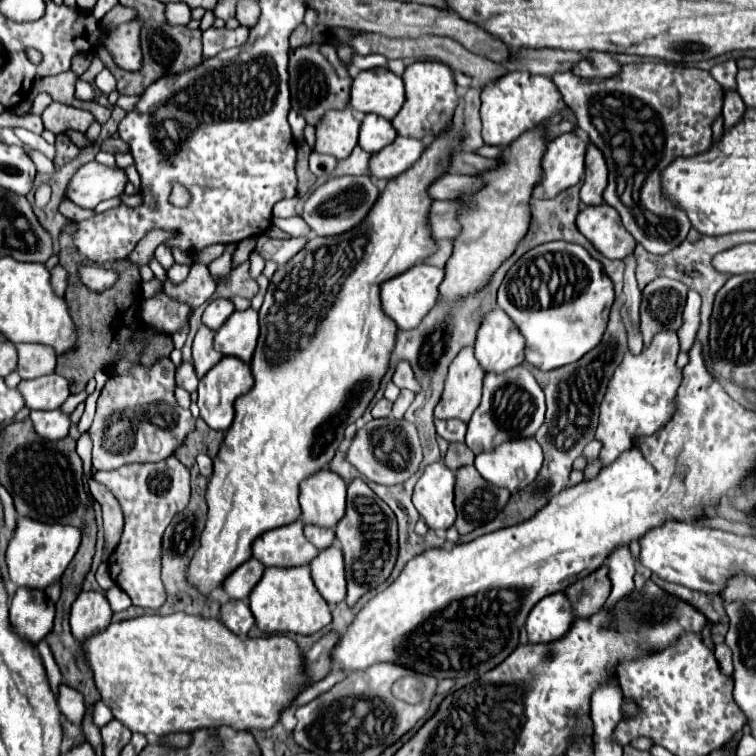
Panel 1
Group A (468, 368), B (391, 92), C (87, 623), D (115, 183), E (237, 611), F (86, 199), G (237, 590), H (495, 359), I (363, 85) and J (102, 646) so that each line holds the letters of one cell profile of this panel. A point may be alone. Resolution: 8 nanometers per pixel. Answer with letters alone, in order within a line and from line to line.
A
B I
C
D F
E
G
H
J

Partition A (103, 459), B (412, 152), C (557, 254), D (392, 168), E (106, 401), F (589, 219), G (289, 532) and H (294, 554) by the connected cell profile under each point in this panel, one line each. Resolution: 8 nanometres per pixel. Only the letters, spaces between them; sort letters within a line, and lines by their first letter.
A E
B D
C
F
G H

